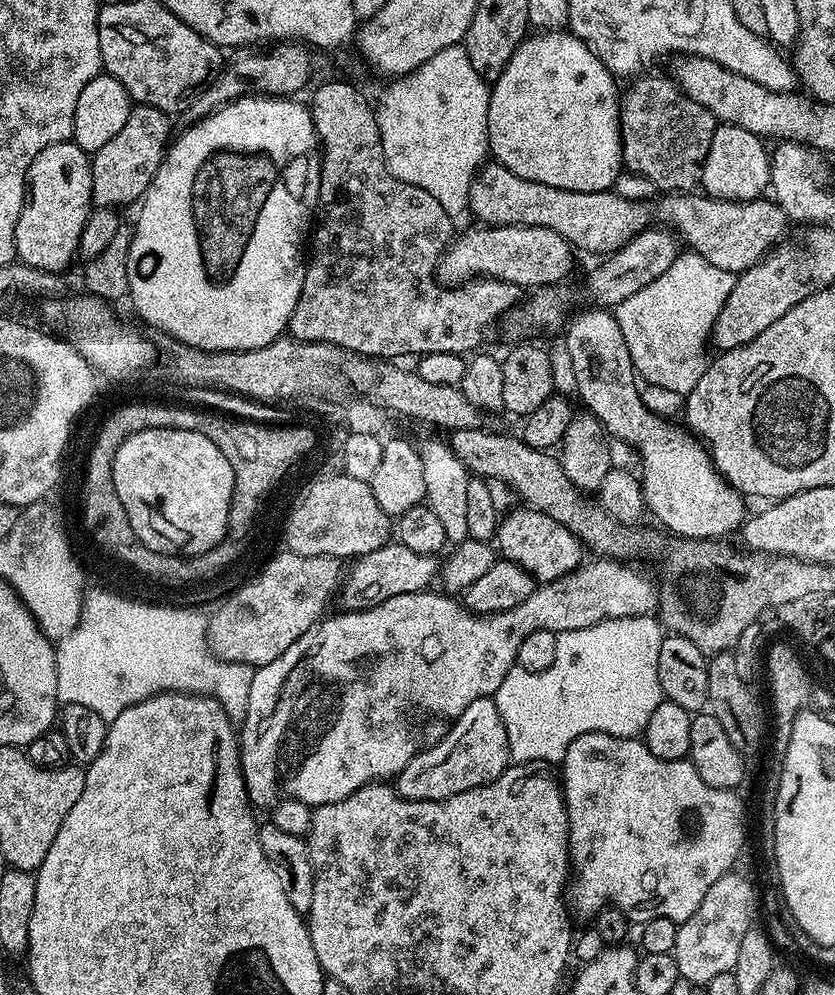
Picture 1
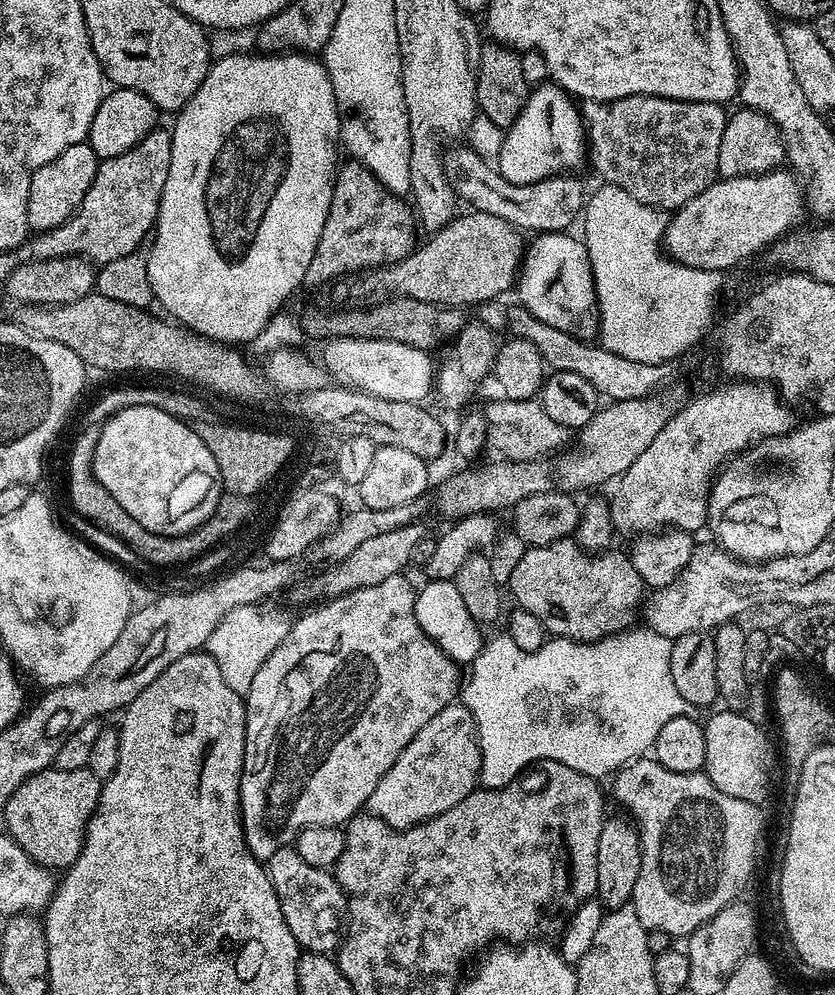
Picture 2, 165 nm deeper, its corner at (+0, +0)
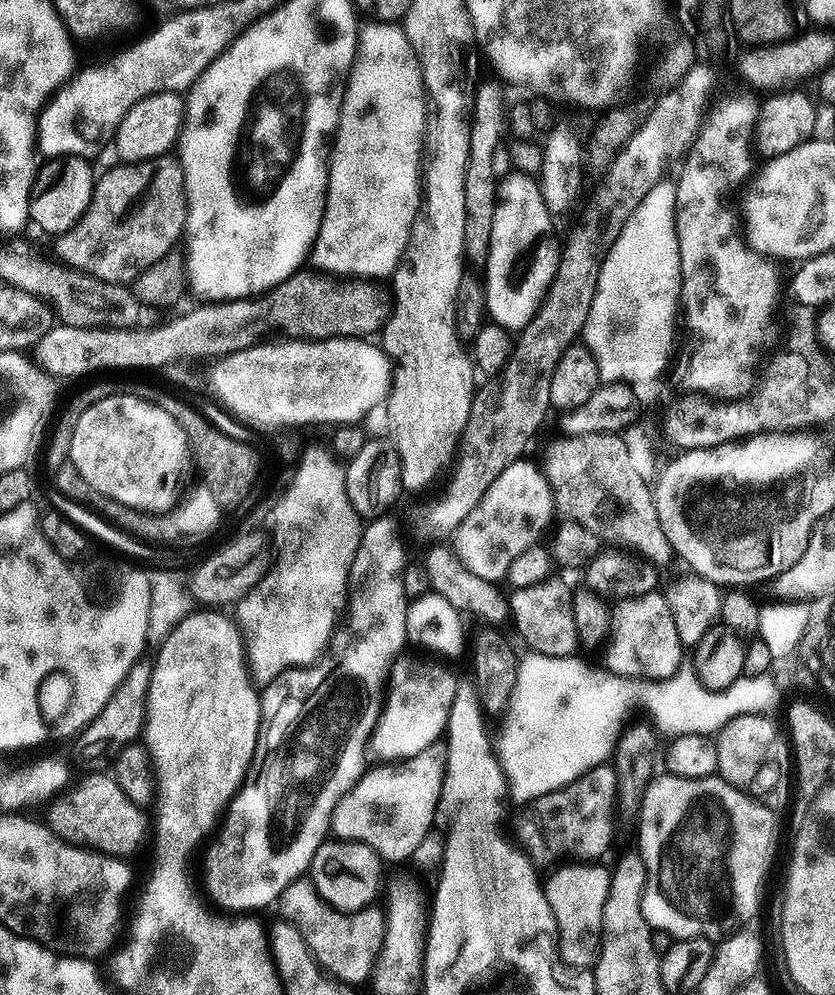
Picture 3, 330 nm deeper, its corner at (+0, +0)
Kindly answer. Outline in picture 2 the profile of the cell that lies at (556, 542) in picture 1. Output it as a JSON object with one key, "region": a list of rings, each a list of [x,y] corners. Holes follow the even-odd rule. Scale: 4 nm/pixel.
{"region":[[[572,538],[550,542],[550,546],[525,547],[518,567],[514,574],[510,574],[507,591],[512,591],[519,607],[530,610],[530,614],[534,614],[538,622],[542,622],[545,633],[561,640],[581,640],[583,644],[592,644],[603,636],[631,629],[637,623],[638,609],[646,600],[645,582],[638,570],[634,570],[631,559],[625,553],[623,556],[622,553],[614,551],[607,550],[592,555]]]}

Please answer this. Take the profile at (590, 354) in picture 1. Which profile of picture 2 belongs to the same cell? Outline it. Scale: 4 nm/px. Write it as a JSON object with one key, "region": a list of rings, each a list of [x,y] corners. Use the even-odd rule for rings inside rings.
{"region":[[[542,232],[536,240],[527,245],[523,261],[520,265],[518,279],[514,285],[518,303],[530,314],[539,316],[546,326],[554,326],[554,330],[566,330],[571,336],[580,340],[591,341],[597,335],[600,326],[600,309],[596,303],[596,287],[592,277],[592,263],[588,257],[588,247],[583,239],[572,237],[572,234],[558,232]]]}

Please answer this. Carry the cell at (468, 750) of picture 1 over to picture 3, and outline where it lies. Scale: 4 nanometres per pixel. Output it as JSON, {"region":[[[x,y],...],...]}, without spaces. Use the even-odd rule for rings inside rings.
{"region":[[[437,742],[405,760],[380,762],[377,765],[377,768],[369,767],[364,777],[340,799],[332,812],[330,832],[335,839],[353,840],[370,846],[381,861],[404,860],[419,850],[420,843],[427,838],[428,831],[432,828],[436,807],[441,807],[445,769],[448,767],[448,750],[443,743]]]}

